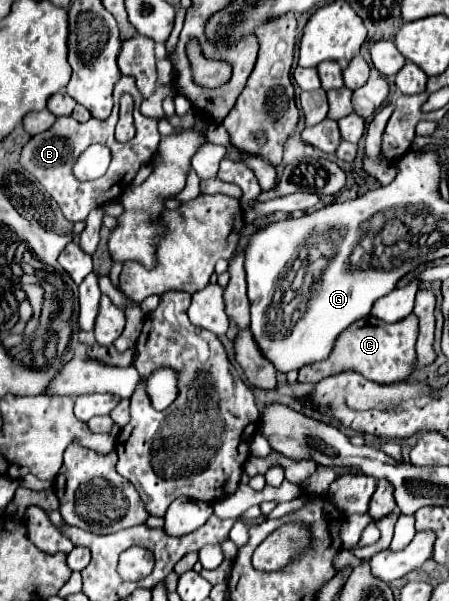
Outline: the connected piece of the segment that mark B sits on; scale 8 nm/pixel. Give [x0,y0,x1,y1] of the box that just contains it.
[21,77,160,223]

